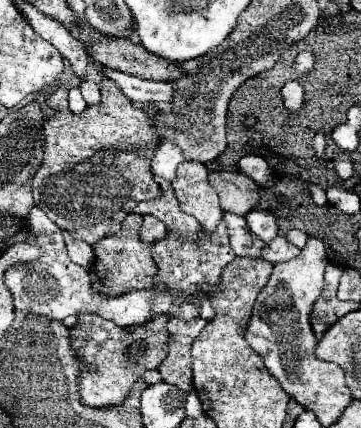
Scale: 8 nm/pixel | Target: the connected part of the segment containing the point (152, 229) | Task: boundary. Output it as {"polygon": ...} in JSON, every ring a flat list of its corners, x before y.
{"polygon":[[144,217,142,229,140,229,140,239,145,243,154,243,164,238,166,227,162,221,158,221,156,217]]}

